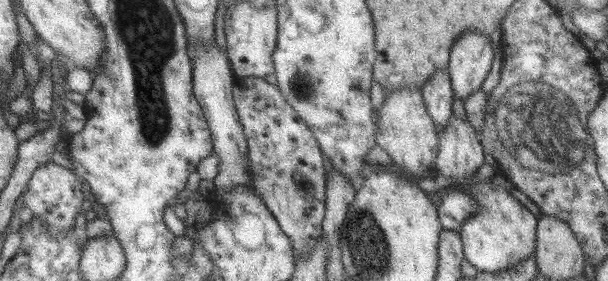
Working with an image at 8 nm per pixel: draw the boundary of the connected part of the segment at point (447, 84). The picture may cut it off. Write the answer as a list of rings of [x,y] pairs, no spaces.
[[[438,70],[421,87],[423,100],[438,128],[445,128],[452,117],[452,104],[456,97],[451,84],[451,77],[448,70]]]

